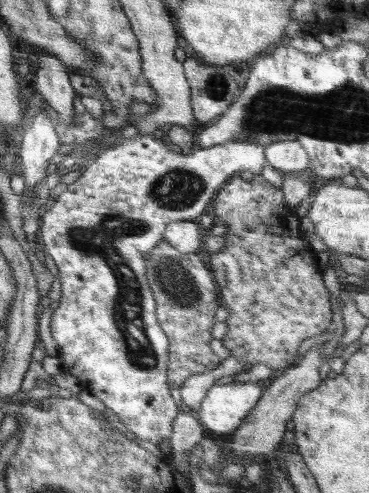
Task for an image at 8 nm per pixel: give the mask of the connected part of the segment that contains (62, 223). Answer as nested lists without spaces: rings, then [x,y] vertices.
[[[145,133],[133,138],[126,138],[126,142],[120,145],[102,150],[99,156],[94,159],[94,163],[88,164],[82,171],[79,179],[76,179],[72,185],[68,185],[68,189],[64,191],[55,201],[51,202],[43,211],[41,217],[41,225],[38,231],[38,241],[40,245],[44,245],[46,254],[50,255],[57,265],[58,271],[61,274],[62,295],[59,301],[54,305],[52,313],[50,331],[54,341],[59,345],[59,359],[61,361],[61,371],[68,375],[74,375],[78,379],[82,390],[88,390],[92,395],[96,395],[102,403],[112,409],[118,415],[121,421],[128,430],[132,430],[134,435],[140,439],[151,441],[154,445],[158,445],[162,439],[171,439],[173,430],[173,421],[179,414],[177,403],[170,394],[171,387],[167,382],[167,367],[169,364],[169,341],[162,328],[156,321],[154,309],[154,297],[152,291],[148,287],[146,281],[145,267],[148,253],[163,241],[163,234],[166,231],[167,225],[182,221],[195,222],[201,218],[202,214],[206,213],[206,206],[213,203],[218,194],[218,191],[226,185],[234,176],[239,175],[239,172],[248,170],[254,173],[254,177],[258,177],[262,167],[267,163],[265,158],[265,147],[260,142],[251,141],[227,141],[224,144],[213,145],[206,149],[196,149],[188,155],[182,152],[173,152],[164,149],[161,141],[157,140],[153,134]]]

